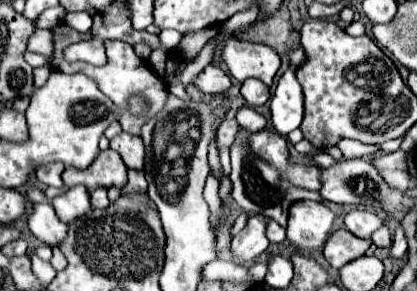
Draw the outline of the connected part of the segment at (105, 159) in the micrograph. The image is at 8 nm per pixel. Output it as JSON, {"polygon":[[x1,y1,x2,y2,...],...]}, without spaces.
{"polygon":[[106,149,106,151,100,151,98,157,94,159,94,163,86,169,68,167,62,173,62,179,68,187,74,187,74,185,84,185,88,189,124,187,126,185,126,167,124,167,124,161,120,159,120,155,116,155,116,151]]}

